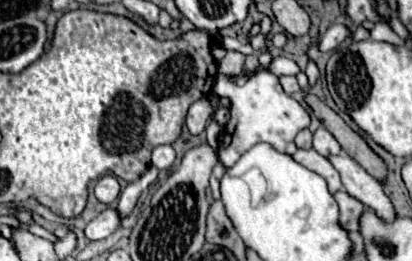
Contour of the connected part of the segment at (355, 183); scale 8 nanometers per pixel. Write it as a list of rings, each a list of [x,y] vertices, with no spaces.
[[[346,153],[342,155],[334,155],[334,157],[326,157],[334,169],[340,173],[342,179],[342,187],[356,197],[362,205],[374,209],[384,221],[392,221],[396,217],[394,205],[390,203],[390,199],[386,197],[382,185],[378,179],[374,179],[370,173],[366,173],[366,169],[362,169],[362,165],[358,165],[352,157],[348,157]]]

